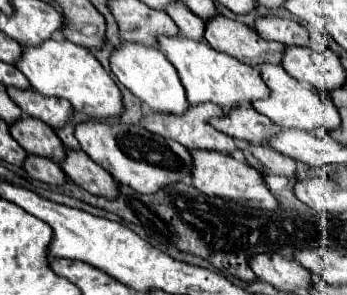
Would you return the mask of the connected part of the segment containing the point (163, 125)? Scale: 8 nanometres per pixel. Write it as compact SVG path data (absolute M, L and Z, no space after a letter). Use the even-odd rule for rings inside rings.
M196 105L196 107L188 107L188 113L184 113L182 117L154 113L152 121L142 119L142 123L146 125L148 131L174 139L188 149L220 151L232 155L238 151L234 139L210 125L210 119L222 115L224 111L218 109L218 105Z

